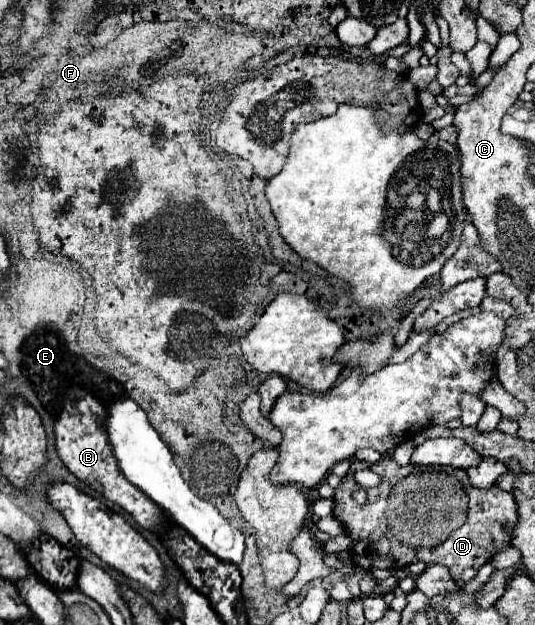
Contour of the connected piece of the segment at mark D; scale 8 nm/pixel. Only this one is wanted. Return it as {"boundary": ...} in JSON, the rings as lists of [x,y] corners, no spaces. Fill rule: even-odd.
{"boundary":[[[387,456],[371,466],[381,476],[379,486],[367,488],[367,502],[357,504],[351,492],[359,488],[353,478],[359,468],[365,468],[365,462],[353,460],[341,488],[335,490],[333,516],[349,530],[353,538],[351,556],[361,568],[395,570],[423,560],[425,564],[447,566],[455,582],[469,582],[483,564],[511,544],[519,520],[517,502],[511,492],[499,490],[499,486],[487,490],[473,488],[467,472],[453,466],[431,468],[433,472],[439,470],[439,490],[393,490],[399,480],[415,474],[419,468],[413,464],[399,466]]]}

